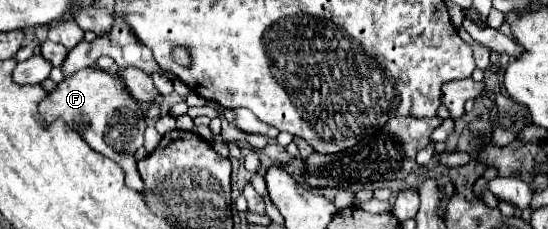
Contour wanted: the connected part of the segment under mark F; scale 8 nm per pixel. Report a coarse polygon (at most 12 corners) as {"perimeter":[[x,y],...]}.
{"perimeter":[[85,67],[41,101],[91,149],[145,183],[135,151],[147,115],[119,75]]}

